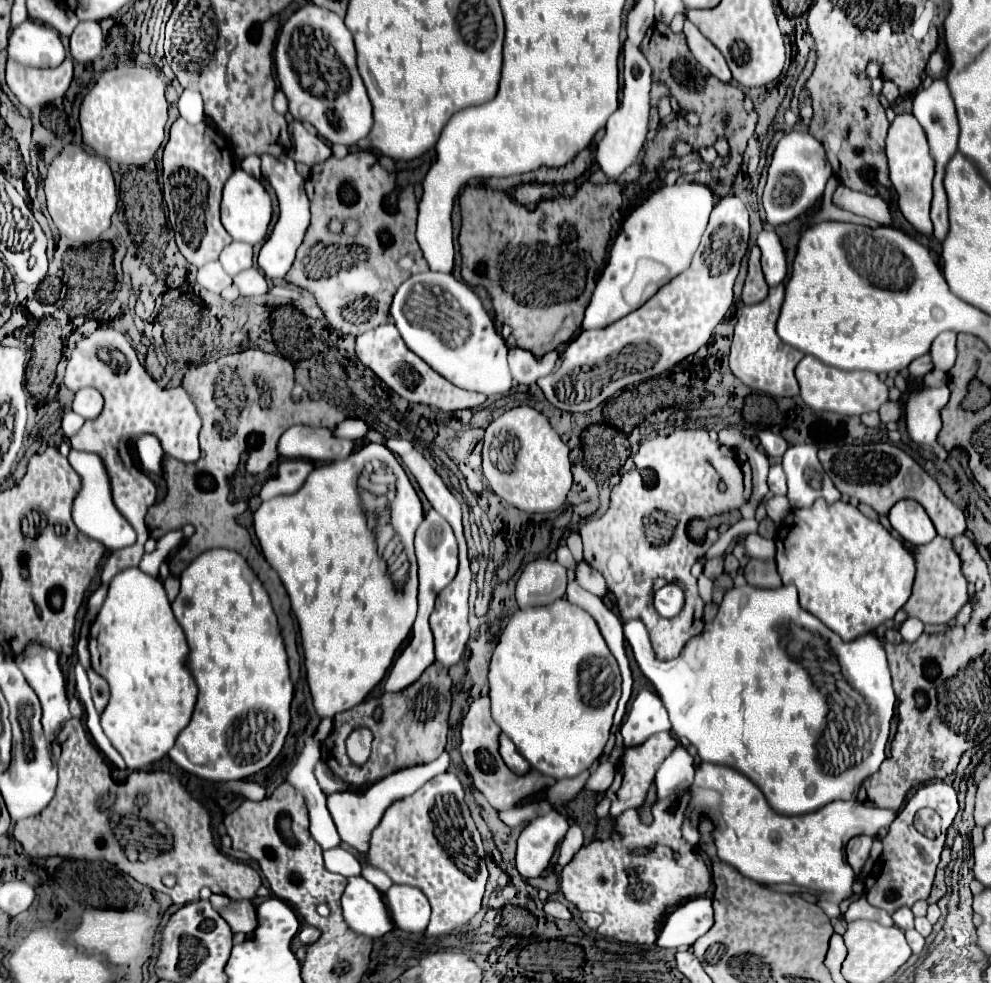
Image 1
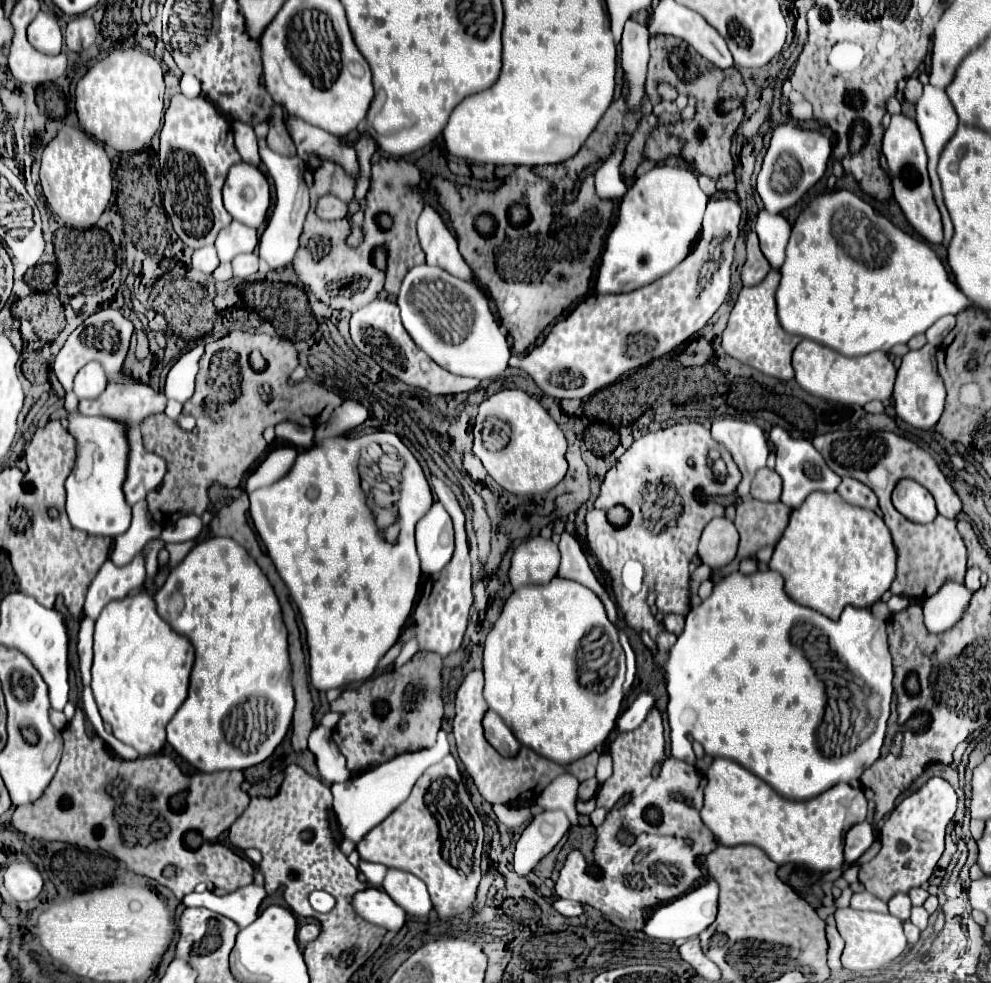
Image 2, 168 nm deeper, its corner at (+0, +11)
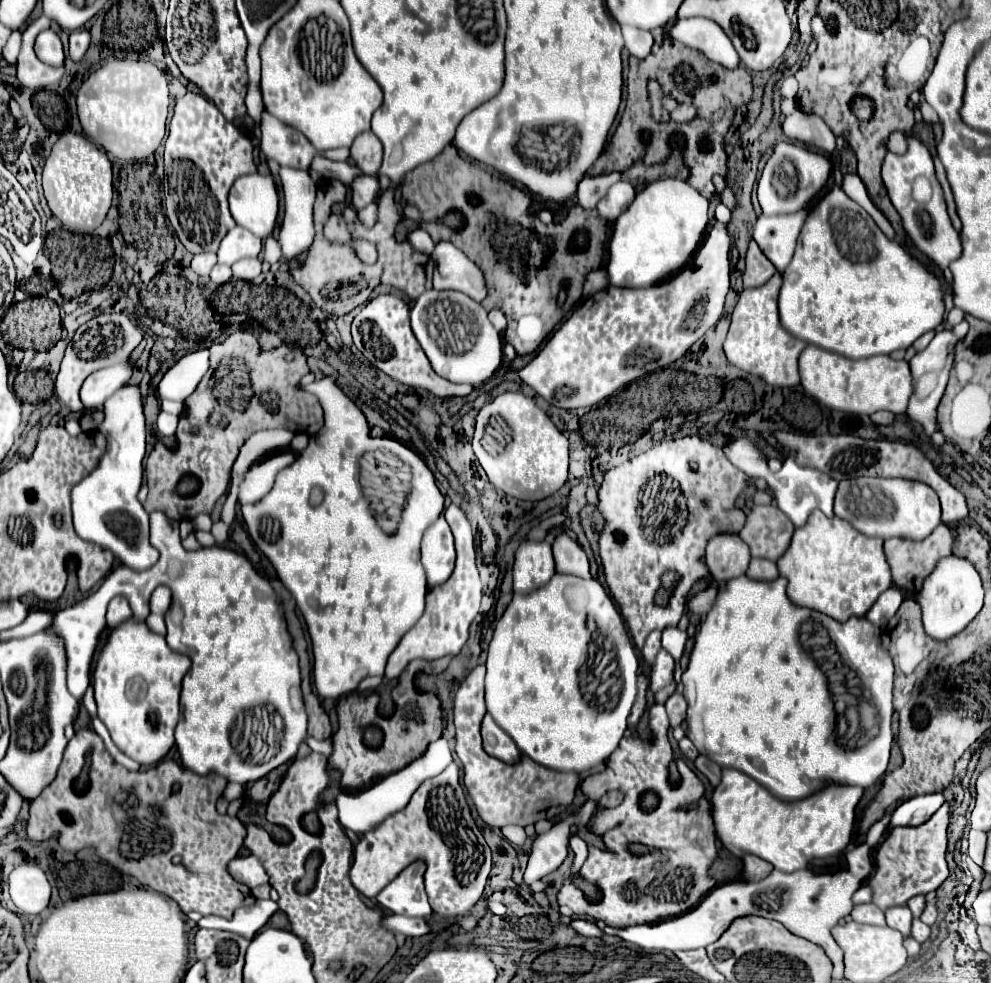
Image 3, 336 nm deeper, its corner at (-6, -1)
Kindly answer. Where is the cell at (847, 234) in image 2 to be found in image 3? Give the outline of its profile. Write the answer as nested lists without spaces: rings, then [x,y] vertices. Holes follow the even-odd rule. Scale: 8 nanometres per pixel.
[[[835,187],[805,219],[797,251],[783,273],[779,319],[793,337],[805,343],[847,359],[867,359],[909,349],[915,339],[927,331],[935,331],[945,321],[945,293],[937,275],[901,245],[887,239],[869,213],[849,199],[841,187]]]

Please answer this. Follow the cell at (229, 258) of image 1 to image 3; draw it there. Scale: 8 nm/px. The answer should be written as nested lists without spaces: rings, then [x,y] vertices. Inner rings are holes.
[[[235,227],[221,241],[221,247],[217,251],[219,263],[233,265],[245,257],[259,257],[261,247],[263,247],[263,243],[259,237],[255,237],[253,233],[249,233],[243,227]]]

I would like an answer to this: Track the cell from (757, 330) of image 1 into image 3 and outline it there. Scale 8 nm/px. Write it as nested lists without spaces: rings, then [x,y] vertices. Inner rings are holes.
[[[775,273],[763,287],[745,289],[739,295],[735,311],[731,315],[731,327],[725,339],[725,355],[735,367],[755,377],[761,377],[767,385],[795,387],[799,385],[797,359],[807,345],[805,341],[795,339],[781,327],[777,313],[779,289],[781,289],[781,275]]]

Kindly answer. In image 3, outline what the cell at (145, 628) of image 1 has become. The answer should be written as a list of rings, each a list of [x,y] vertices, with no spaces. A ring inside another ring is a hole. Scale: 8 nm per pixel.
[[[127,619],[125,623],[111,629],[111,633],[105,639],[105,645],[99,653],[95,671],[93,671],[93,687],[95,687],[95,701],[97,701],[97,715],[107,725],[111,739],[115,745],[135,759],[141,765],[157,765],[173,747],[173,731],[181,715],[179,707],[179,695],[181,695],[181,681],[185,673],[189,671],[189,657],[175,653],[169,649],[163,635],[153,633],[145,621],[139,619]]]

